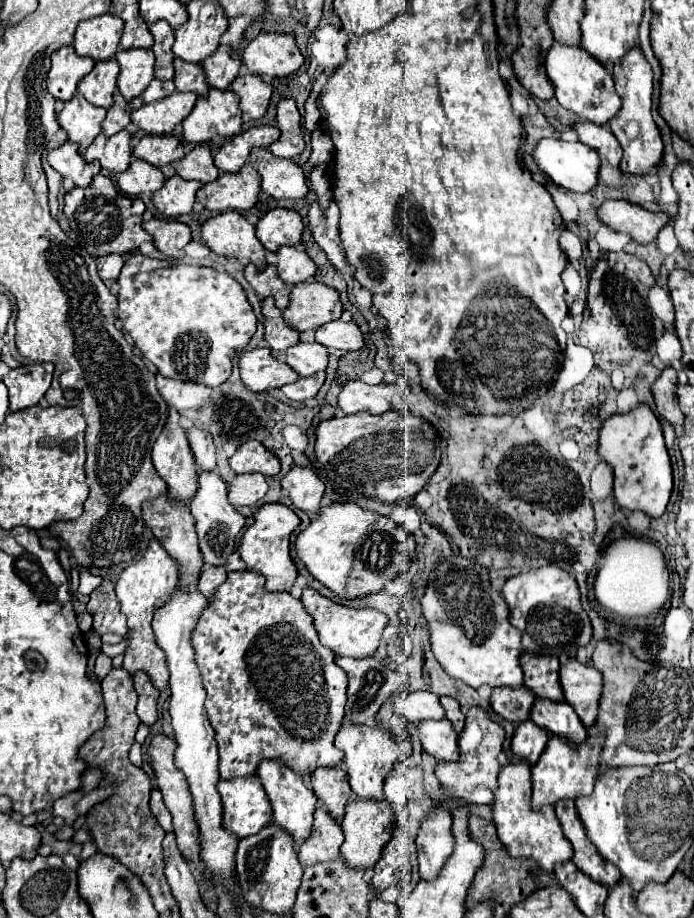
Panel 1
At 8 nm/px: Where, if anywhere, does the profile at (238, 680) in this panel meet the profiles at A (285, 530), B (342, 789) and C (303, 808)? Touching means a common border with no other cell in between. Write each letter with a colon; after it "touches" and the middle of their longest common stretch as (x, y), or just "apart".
A: touches (263, 582)
B: touches (324, 766)
C: touches (282, 762)

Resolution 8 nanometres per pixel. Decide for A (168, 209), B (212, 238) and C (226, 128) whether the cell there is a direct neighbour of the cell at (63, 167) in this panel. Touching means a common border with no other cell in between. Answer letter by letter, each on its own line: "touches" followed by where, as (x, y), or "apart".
A: apart
B: apart
C: apart

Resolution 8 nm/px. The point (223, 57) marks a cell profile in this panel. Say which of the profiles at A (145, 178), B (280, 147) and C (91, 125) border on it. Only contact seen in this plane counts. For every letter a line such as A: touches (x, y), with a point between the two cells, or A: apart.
A: apart
B: apart
C: apart

